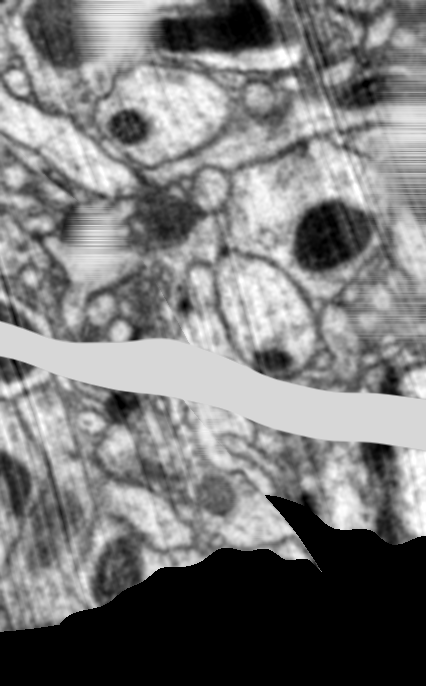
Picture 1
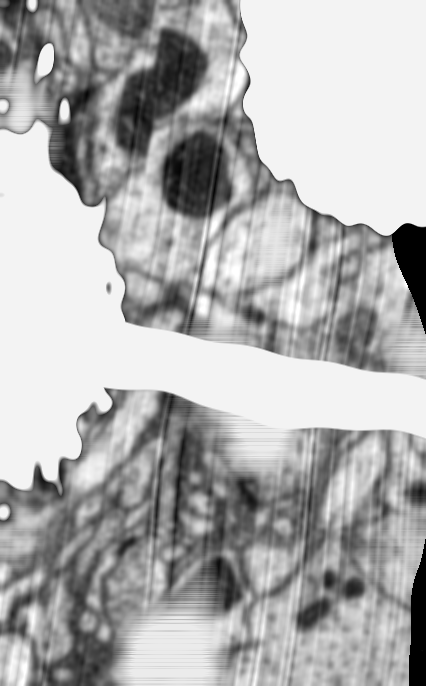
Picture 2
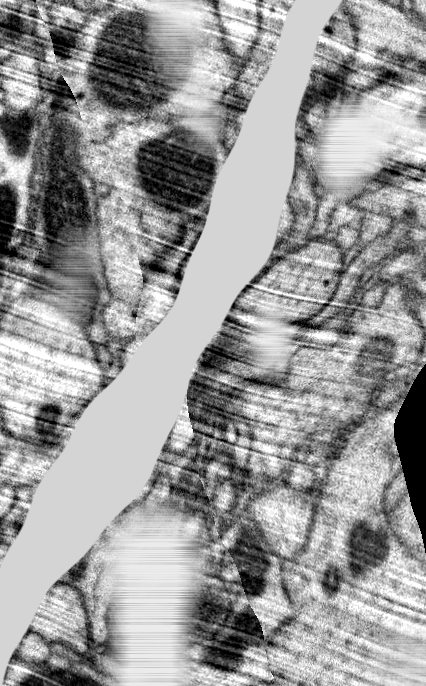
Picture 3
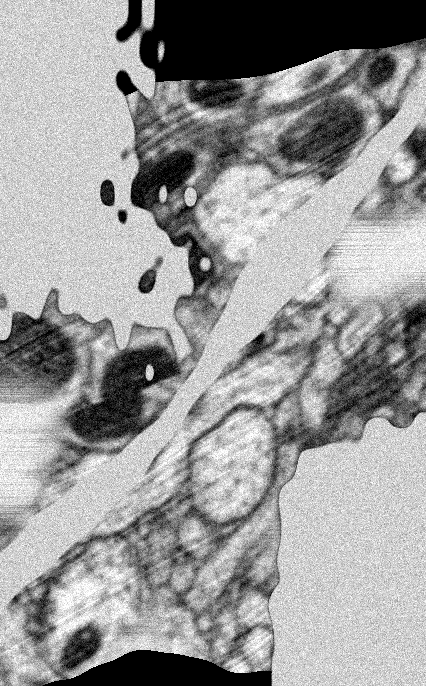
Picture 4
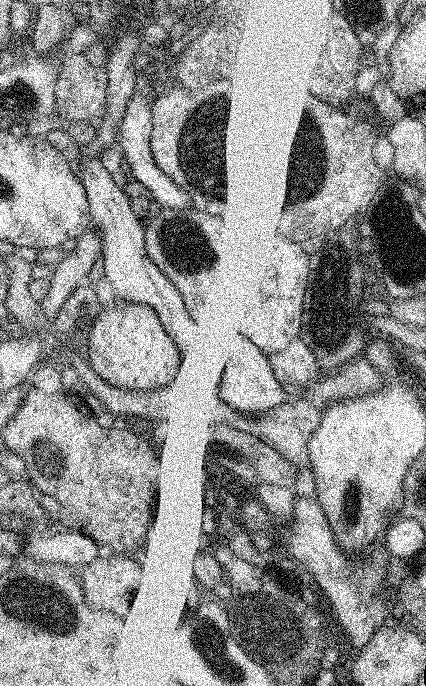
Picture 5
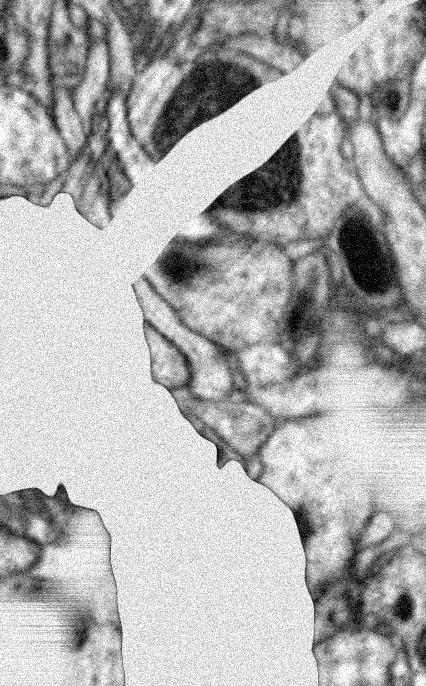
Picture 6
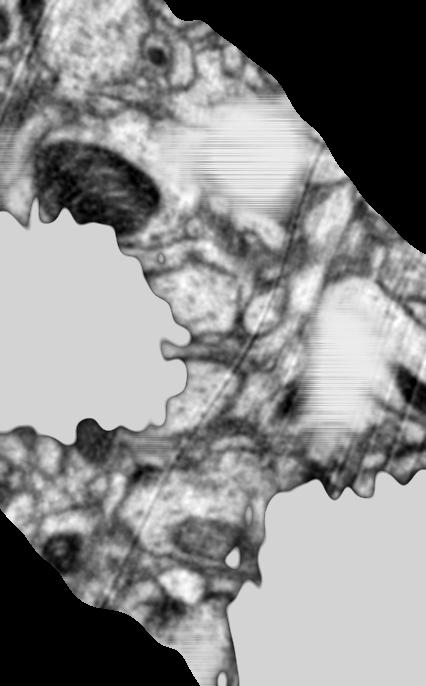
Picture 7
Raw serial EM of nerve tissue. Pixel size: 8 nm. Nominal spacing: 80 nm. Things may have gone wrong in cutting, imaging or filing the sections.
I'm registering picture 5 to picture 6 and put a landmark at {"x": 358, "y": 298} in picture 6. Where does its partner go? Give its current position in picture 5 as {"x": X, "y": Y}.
{"x": 385, "y": 274}

